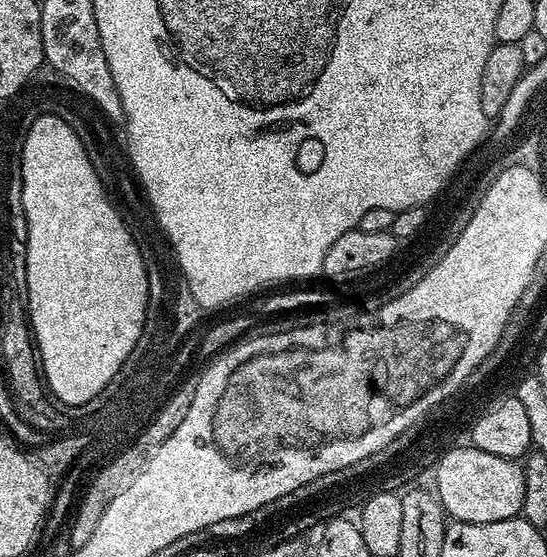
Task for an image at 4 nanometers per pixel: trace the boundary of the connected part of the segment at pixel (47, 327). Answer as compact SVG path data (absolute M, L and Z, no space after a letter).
M40 114L31 124L31 128L23 135L21 148L22 186L20 189L20 203L24 214L26 233L26 289L28 290L28 302L30 303L30 326L34 334L34 342L41 356L41 375L44 377L45 387L62 404L75 406L88 402L100 394L113 376L120 370L122 363L128 358L136 346L137 339L145 328L146 307L149 304L149 282L145 263L141 258L141 250L134 241L123 213L114 209L112 201L106 197L102 184L98 181L98 172L94 169L95 161L85 152L85 146L81 144L80 138L74 132L67 121L62 120L61 115L46 116Z

